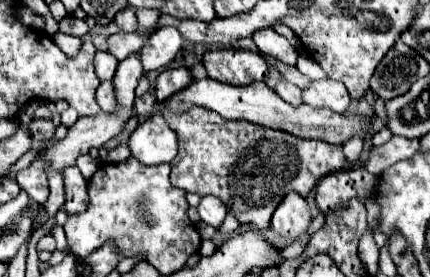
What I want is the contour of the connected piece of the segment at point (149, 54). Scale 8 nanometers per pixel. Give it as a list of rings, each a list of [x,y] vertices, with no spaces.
[[[161,26],[151,36],[149,44],[141,52],[145,72],[157,70],[157,68],[163,68],[165,64],[169,64],[175,58],[175,54],[183,48],[183,42],[185,42],[185,36],[181,36],[181,32],[177,28]]]

